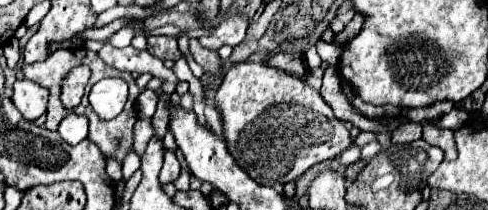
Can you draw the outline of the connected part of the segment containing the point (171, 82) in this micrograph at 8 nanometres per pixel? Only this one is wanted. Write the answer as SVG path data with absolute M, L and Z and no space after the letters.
M105 45L101 51L99 51L99 57L119 69L119 71L129 71L129 73L153 73L155 77L161 77L163 79L163 87L161 91L171 95L179 83L179 79L175 77L175 73L171 69L167 69L163 65L161 59L153 57L151 53L147 51L137 51L133 47L125 47L125 49L117 49L113 45Z

